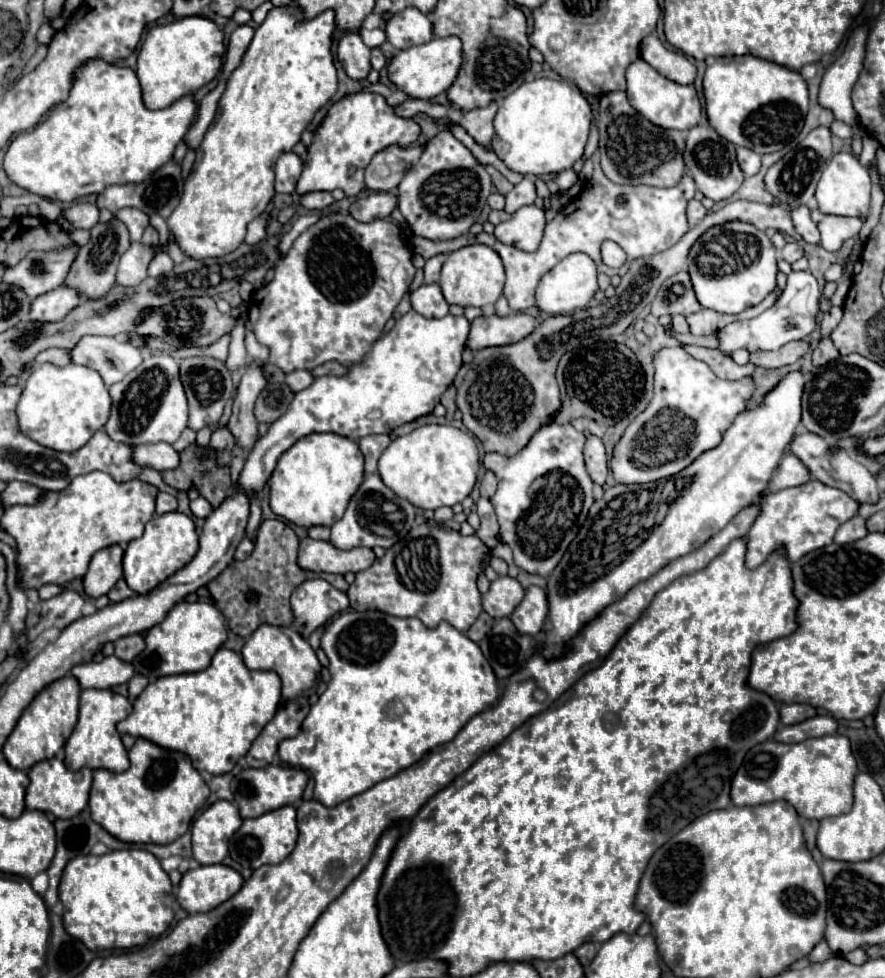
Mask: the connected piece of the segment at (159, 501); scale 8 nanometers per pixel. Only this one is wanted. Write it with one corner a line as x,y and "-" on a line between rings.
158,492
158,496
156,496
156,514
158,516
166,514
166,512
174,512
176,508
178,508
178,504
176,504
174,496
170,496
166,492

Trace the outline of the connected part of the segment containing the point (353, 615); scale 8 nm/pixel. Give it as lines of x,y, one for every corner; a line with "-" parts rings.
348,610
328,624
320,648
330,660
328,670
332,680
304,718
300,734
280,742
278,756
282,762
312,772
314,798
324,806
336,806
374,784
396,776
426,752
448,744
474,714
498,700
496,676
478,644
448,622
426,628
418,618
394,618
382,612

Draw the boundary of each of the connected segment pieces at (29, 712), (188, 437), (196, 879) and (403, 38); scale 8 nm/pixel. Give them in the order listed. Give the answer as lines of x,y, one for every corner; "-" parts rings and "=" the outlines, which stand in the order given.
64,676
52,684
48,684
24,710
20,716
16,728
8,736
4,744
4,758
8,764
16,770
28,772
36,762
54,758
66,744
68,736
74,730
76,718
78,718
78,696
80,696
80,686
72,676
=
186,428
186,430
184,430
184,434
182,434
182,436
180,436
172,446
174,446
178,452
182,452
186,446
190,446
190,444
194,442
194,438
196,438
196,432
194,432
194,430
190,430
190,428
=
224,864
198,866
182,874
176,900
188,914
210,912
236,894
242,882
242,876
=
406,8
394,14
386,24
386,38
396,50
404,50
416,44
426,44
434,38
428,16
416,8

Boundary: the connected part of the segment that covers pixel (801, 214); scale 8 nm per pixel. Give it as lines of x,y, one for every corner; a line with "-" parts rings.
802,204
802,206
792,208
790,216
792,216
792,222
794,222
796,230
802,234
802,238
804,238
806,242
810,242
810,244
818,244
818,242
820,242
820,230
818,230
816,222
812,220
808,206

